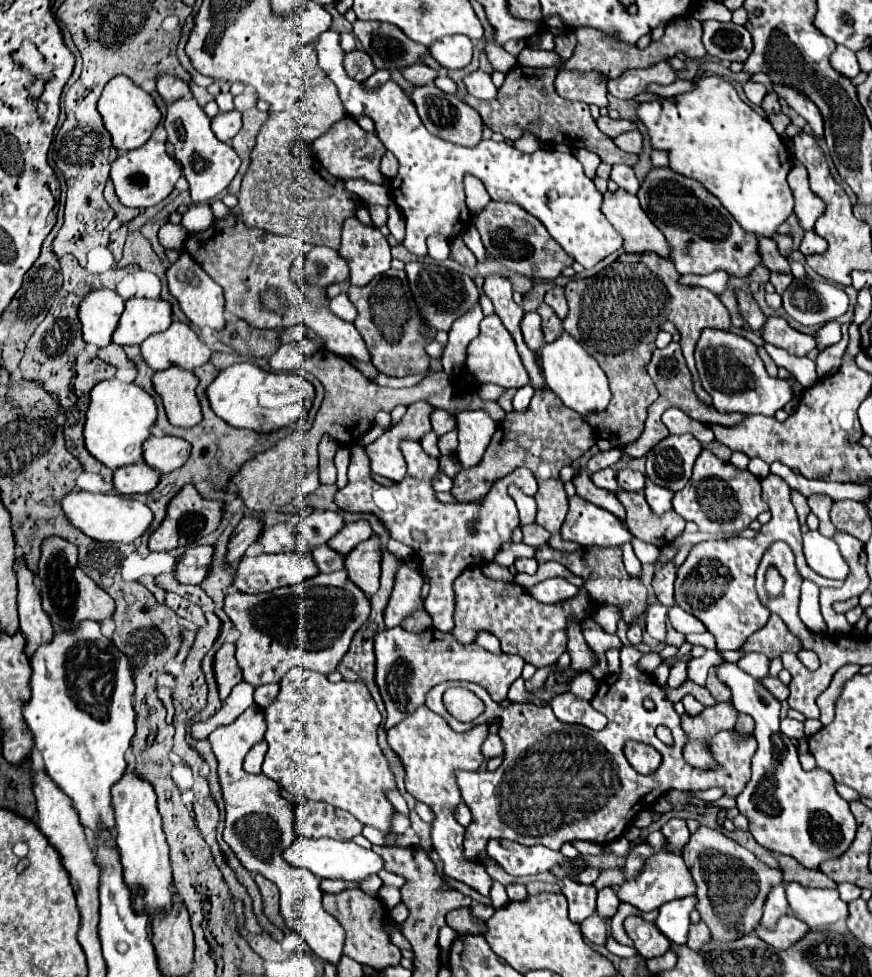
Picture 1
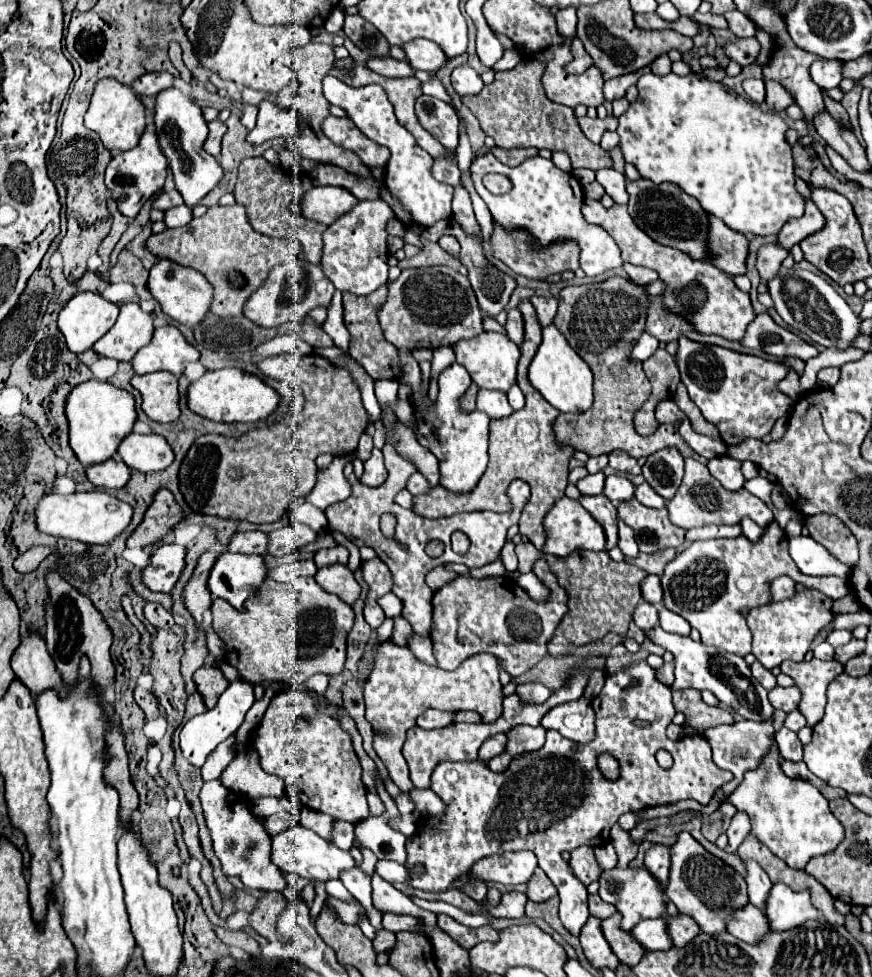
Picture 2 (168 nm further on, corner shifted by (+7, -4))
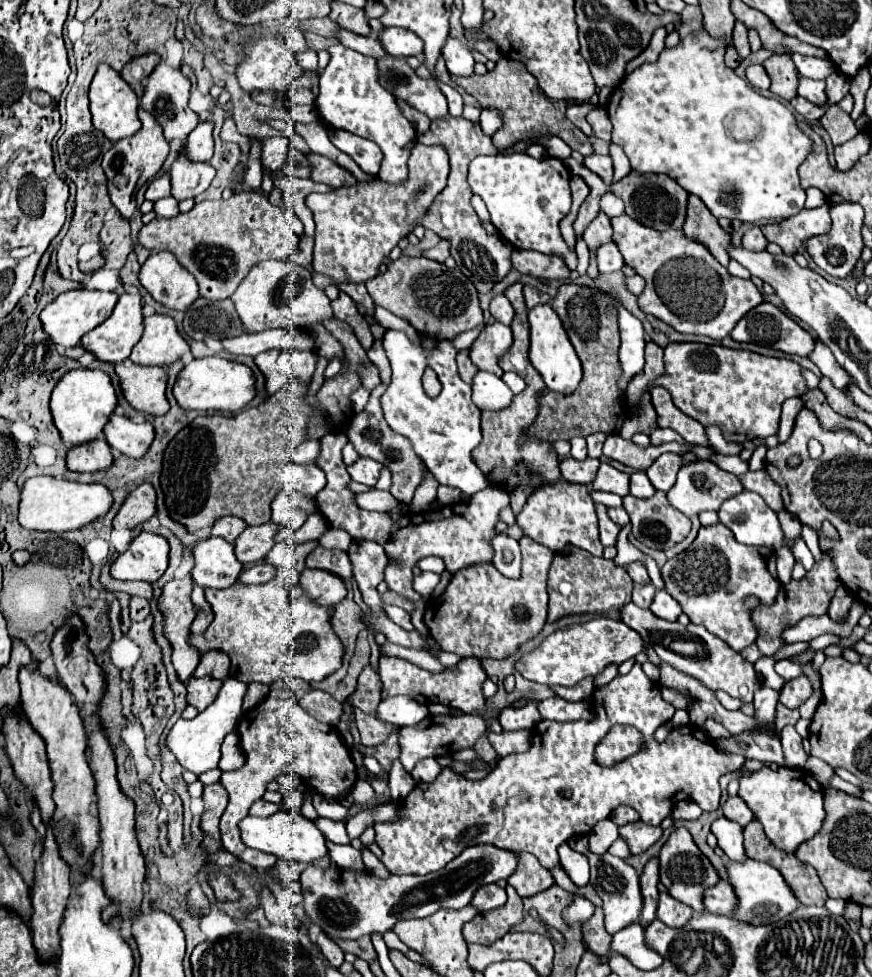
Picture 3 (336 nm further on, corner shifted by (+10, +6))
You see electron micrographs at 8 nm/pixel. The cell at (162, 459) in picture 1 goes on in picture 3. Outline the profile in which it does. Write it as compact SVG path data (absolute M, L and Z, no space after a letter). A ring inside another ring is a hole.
M112 416L104 428L108 444L124 456L142 458L152 446L154 440L154 426L150 422L132 422L126 416Z

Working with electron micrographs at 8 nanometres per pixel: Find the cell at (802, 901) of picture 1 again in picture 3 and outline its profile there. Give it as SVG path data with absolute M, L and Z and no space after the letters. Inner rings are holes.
M748 860L748 862L728 862L726 868L738 896L738 910L734 912L736 920L748 924L774 924L792 914L792 910L800 906L800 900L796 898L796 894L792 894L792 888L784 882L780 870L776 870L774 866L768 866L766 862Z

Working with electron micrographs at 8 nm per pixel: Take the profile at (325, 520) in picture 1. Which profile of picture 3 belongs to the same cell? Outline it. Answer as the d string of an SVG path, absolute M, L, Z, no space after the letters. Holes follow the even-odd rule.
M266 522L266 524L260 524L260 526L254 526L254 528L246 528L236 544L234 544L234 550L236 550L236 558L240 562L258 562L262 560L270 550L272 546L276 544L274 542L274 536L278 534L280 526L276 526L274 522Z

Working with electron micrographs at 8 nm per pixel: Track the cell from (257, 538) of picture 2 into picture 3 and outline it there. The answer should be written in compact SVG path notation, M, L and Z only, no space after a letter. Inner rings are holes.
M224 516L224 518L220 518L220 520L212 526L212 536L220 536L220 538L224 538L226 542L234 544L236 538L242 534L242 530L244 530L246 526L248 526L248 524L246 524L244 520L240 520L240 518Z

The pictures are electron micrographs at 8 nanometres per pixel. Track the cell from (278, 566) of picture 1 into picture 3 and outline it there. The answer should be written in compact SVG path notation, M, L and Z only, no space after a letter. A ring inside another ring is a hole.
M210 536L194 546L192 580L202 588L234 586L242 574L242 562L234 554L234 546L222 538Z

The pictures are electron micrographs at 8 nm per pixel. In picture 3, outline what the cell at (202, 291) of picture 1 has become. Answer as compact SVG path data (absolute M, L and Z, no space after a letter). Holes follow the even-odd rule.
M152 252L140 270L140 284L156 302L172 310L188 310L200 296L196 278L170 252Z

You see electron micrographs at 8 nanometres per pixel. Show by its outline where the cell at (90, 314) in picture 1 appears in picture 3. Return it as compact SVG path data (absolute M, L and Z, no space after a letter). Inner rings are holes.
M78 288L78 290L70 290L60 294L54 302L50 302L42 314L40 320L44 324L46 334L52 338L52 342L56 342L58 346L76 346L80 344L80 338L90 332L92 328L96 328L98 324L102 324L114 310L118 302L118 294L116 292L100 292L100 290L86 290L86 288Z

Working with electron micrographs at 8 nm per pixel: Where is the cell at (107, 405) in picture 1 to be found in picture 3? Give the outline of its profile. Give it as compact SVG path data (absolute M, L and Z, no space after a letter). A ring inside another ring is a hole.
M88 368L66 372L64 378L56 384L50 400L54 424L60 430L60 436L68 448L102 438L104 426L108 424L108 418L114 414L116 406L118 406L118 396L110 376L100 370L88 370Z

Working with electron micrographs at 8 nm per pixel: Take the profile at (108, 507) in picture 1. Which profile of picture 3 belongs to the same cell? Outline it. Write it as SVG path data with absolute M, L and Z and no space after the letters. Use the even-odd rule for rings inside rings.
M34 476L26 480L20 494L20 516L18 522L28 530L50 530L66 532L78 530L112 508L112 492L104 484L80 484L54 476Z

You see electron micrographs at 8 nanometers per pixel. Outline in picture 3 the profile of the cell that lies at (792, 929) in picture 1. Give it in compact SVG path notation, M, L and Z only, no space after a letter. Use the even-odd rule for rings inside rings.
M720 880L714 888L706 890L704 906L710 914L732 916L732 910L736 910L736 894L732 890L732 884L728 880Z

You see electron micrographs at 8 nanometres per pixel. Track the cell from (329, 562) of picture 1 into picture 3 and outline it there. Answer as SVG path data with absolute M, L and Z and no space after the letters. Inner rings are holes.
M260 562L260 564L254 564L250 568L244 570L242 578L238 582L244 582L244 584L262 584L262 582L268 582L272 576L276 576L276 566L268 564L268 562Z

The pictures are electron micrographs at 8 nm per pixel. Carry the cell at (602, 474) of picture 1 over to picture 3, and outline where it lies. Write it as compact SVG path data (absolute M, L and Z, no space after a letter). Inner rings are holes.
M566 458L560 462L560 472L562 478L568 482L578 482L578 484L592 484L592 478L596 478L596 470L600 466L600 460L586 458L584 462L578 462L574 458Z

